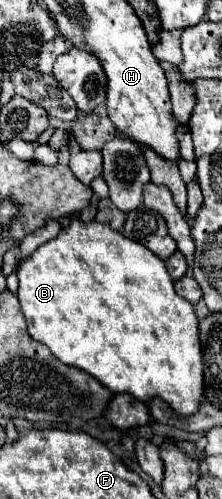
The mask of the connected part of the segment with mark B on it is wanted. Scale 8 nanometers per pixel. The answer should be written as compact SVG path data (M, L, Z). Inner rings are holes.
M72 219L70 227L62 229L56 239L40 245L26 261L18 263L18 281L20 281L20 287L18 287L16 295L20 301L22 313L26 317L30 337L44 343L58 361L62 361L64 365L74 365L74 367L90 373L106 389L114 389L114 393L128 393L134 399L144 401L144 403L150 403L152 399L160 397L182 419L190 417L198 411L198 407L204 399L204 363L202 363L202 349L200 349L200 337L198 337L198 319L196 319L194 307L174 291L174 281L168 275L164 261L158 259L154 253L150 253L150 249L146 249L144 245L140 245L136 241L130 241L128 237L110 229L104 223L96 223L96 221L82 223L80 219Z

